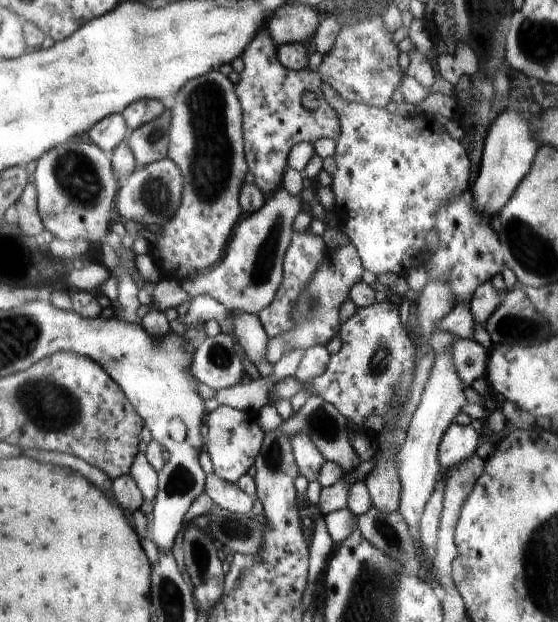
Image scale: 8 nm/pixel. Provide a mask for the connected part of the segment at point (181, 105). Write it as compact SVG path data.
M212 72L204 78L194 78L184 90L180 90L180 94L176 94L170 104L170 114L170 160L178 164L184 176L184 198L180 202L180 210L176 210L172 220L166 222L162 232L156 236L152 258L164 278L182 282L186 278L196 278L198 274L204 274L222 262L238 224L244 220L240 196L250 168L244 148L244 108L240 104L240 96L236 94L236 86L228 76L222 72Z

